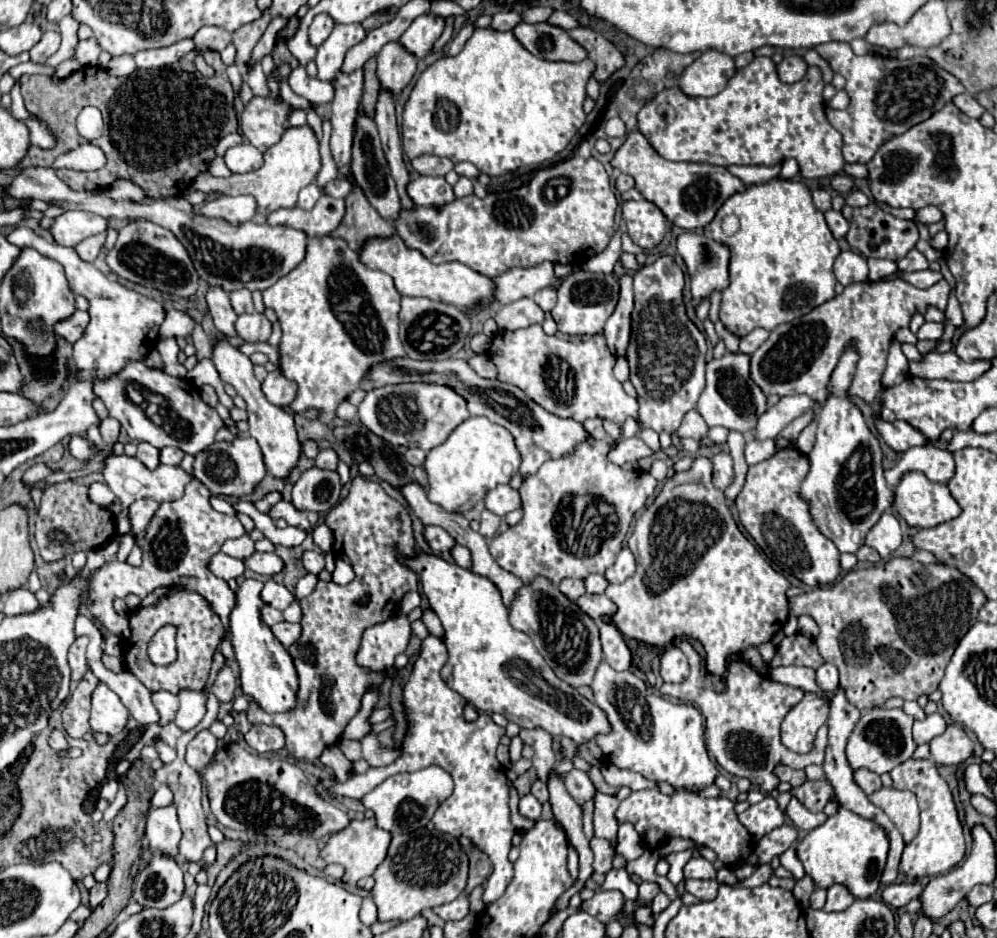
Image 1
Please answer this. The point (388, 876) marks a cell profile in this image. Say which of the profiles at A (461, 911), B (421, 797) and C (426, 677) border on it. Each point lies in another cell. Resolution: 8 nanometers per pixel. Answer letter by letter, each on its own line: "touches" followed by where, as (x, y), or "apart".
A: touches (447, 903)
B: touches (408, 832)
C: touches (441, 831)

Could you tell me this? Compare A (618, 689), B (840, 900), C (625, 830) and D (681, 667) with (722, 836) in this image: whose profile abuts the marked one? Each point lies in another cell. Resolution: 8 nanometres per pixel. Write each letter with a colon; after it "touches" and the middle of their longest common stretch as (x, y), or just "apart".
A: touches (685, 789)
B: apart
C: touches (637, 832)
D: apart

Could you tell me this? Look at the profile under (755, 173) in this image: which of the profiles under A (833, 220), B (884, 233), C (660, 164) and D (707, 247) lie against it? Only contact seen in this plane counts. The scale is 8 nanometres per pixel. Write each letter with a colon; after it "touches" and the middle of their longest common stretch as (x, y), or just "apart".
A: apart
B: apart
C: touches (736, 176)
D: apart

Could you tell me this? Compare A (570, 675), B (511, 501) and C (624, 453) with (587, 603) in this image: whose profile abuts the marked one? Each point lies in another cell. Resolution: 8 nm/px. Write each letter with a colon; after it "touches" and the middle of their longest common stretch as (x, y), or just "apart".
A: touches (585, 613)
B: apart
C: apart

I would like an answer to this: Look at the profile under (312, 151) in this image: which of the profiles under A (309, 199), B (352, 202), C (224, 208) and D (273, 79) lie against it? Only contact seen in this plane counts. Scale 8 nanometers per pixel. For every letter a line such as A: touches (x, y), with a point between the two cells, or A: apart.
A: touches (301, 189)
B: apart
C: touches (239, 195)
D: touches (277, 141)

